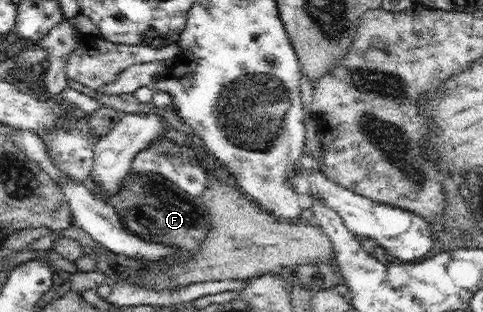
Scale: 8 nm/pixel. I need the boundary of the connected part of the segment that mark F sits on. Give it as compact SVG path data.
M131 170L121 189L110 193L106 200L115 207L125 227L148 242L169 244L193 252L203 244L207 230L212 229L209 212L201 197L188 194L156 172L136 173Z

